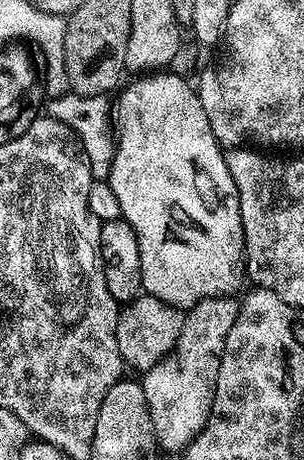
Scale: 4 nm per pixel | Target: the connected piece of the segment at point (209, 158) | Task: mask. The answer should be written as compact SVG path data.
M169 70L134 80L115 104L115 151L108 184L119 200L121 216L137 235L141 287L148 295L182 310L194 308L207 298L233 296L241 276L243 280L246 275L239 194L231 170L227 170L225 152L207 122L203 102L186 77Z

